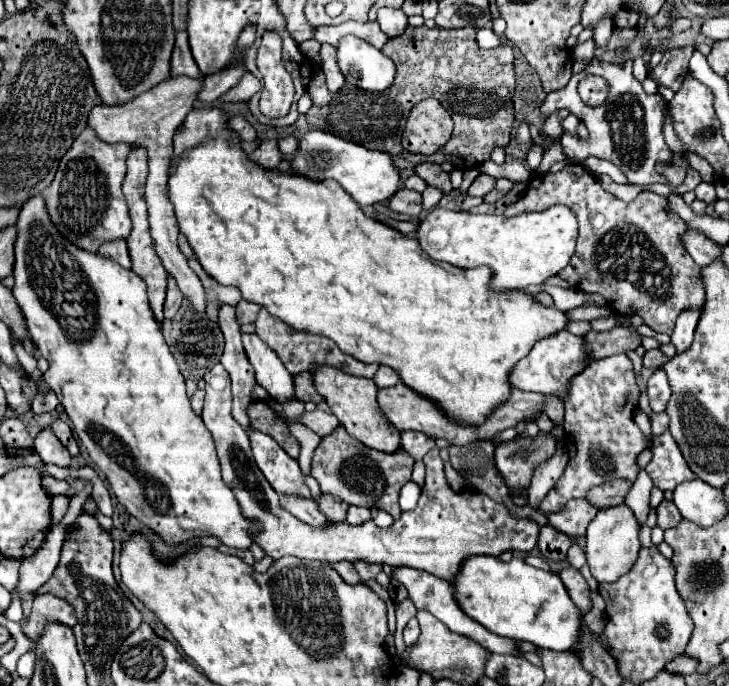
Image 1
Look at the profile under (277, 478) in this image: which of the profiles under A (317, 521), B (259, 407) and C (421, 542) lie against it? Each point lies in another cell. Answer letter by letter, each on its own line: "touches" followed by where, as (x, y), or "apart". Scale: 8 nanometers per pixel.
A: touches (296, 497)
B: touches (276, 443)
C: touches (260, 469)

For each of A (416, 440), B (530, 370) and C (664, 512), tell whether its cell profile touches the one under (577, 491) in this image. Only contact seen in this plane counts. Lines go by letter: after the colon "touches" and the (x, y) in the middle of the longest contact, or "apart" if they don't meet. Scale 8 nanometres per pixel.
A: apart
B: touches (573, 377)
C: apart

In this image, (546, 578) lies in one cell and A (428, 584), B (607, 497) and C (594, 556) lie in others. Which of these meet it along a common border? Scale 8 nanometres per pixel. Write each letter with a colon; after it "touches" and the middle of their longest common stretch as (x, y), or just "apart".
A: touches (476, 620)
B: apart
C: apart

